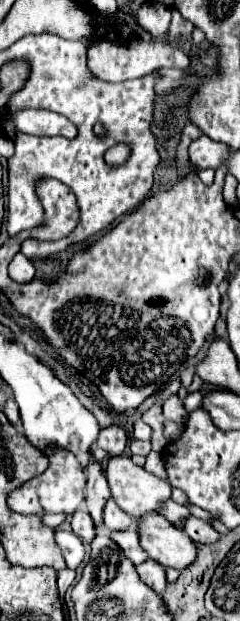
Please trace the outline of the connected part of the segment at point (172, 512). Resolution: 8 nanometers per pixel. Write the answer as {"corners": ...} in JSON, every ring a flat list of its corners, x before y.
{"corners":[[167,499,165,503,163,503,163,509,161,509,161,515,165,515,175,527,181,527,181,517,187,517,189,515,189,511,187,511,187,507,183,507,183,505,179,505,179,503,175,503,173,499]]}

